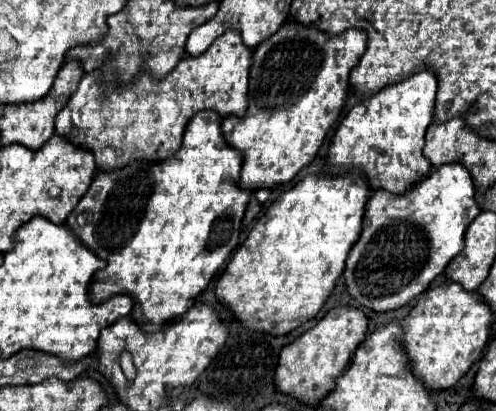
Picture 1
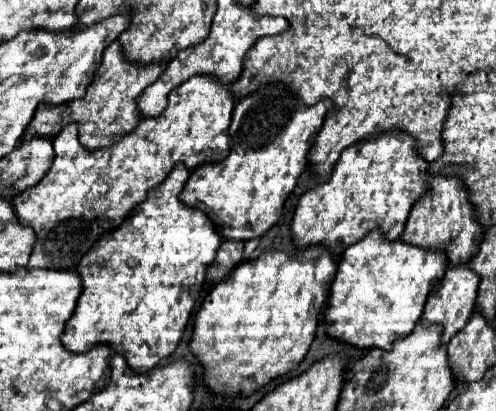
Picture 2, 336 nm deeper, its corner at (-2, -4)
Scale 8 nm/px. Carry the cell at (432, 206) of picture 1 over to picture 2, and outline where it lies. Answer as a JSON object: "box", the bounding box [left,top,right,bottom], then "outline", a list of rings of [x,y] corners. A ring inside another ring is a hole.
{"box":[324,229,448,349],"outline":[[[380,229],[370,231],[362,241],[346,247],[340,257],[324,315],[326,333],[362,349],[390,349],[392,341],[414,329],[430,291],[442,281],[446,267],[448,259],[442,249],[426,249],[402,239],[388,241]]]}

